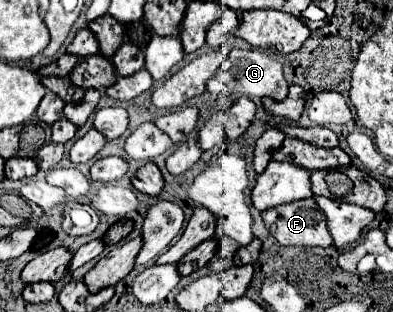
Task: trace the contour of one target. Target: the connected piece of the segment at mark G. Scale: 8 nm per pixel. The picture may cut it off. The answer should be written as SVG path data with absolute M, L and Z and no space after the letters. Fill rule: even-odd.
M231 50L225 64L217 70L215 78L207 84L209 92L215 92L215 82L225 92L235 92L235 94L241 94L247 98L265 98L267 96L267 98L281 102L281 100L285 100L285 96L289 92L289 84L283 76L281 62L273 60L269 54L265 54L261 50Z

